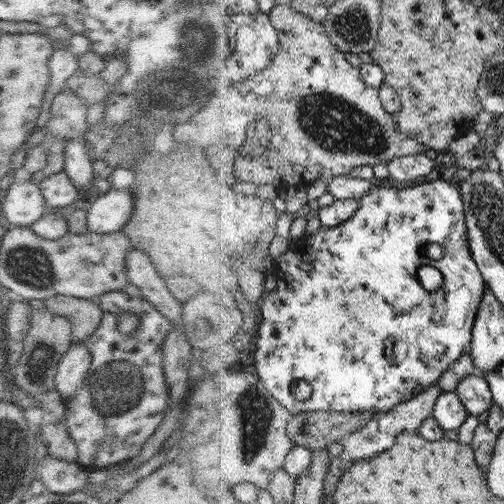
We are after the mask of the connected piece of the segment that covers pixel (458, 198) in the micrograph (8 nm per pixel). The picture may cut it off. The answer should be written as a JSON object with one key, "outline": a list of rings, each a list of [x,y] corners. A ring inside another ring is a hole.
{"outline":[[[436,179],[436,180],[432,180],[432,181],[426,181],[426,182],[423,182],[423,181],[421,181],[421,182],[419,182],[419,183],[417,183],[417,184],[415,184],[415,185],[414,185],[414,187],[407,187],[407,188],[396,188],[396,187],[389,187],[389,188],[385,188],[385,187],[382,187],[382,186],[381,186],[381,187],[380,187],[380,186],[377,186],[377,185],[376,185],[376,186],[374,186],[374,187],[373,187],[373,189],[372,189],[372,190],[371,190],[371,191],[370,191],[370,192],[369,192],[369,193],[368,193],[368,194],[367,194],[367,195],[366,195],[366,196],[365,196],[365,197],[364,197],[364,198],[363,198],[363,200],[362,200],[362,201],[361,201],[361,207],[360,207],[360,210],[359,210],[359,211],[358,211],[358,212],[356,212],[356,214],[355,214],[355,215],[354,215],[354,218],[351,218],[351,219],[350,219],[350,220],[348,220],[348,222],[347,222],[347,223],[344,223],[344,224],[340,224],[340,226],[335,226],[335,227],[326,227],[326,226],[323,226],[323,227],[321,227],[321,228],[320,228],[320,230],[318,230],[318,232],[316,232],[316,233],[315,233],[315,234],[313,234],[313,235],[310,235],[310,236],[307,236],[307,235],[305,235],[305,236],[304,236],[304,237],[302,237],[302,238],[301,238],[301,239],[300,239],[300,240],[299,240],[299,241],[298,241],[298,242],[297,242],[297,243],[296,243],[296,244],[295,244],[295,246],[294,246],[294,247],[290,247],[290,251],[289,251],[289,252],[287,252],[287,253],[286,253],[286,254],[284,254],[284,255],[282,255],[282,256],[281,256],[281,257],[280,257],[280,258],[279,258],[279,259],[278,259],[278,260],[277,260],[277,261],[276,261],[276,262],[275,262],[275,268],[276,268],[276,270],[275,270],[275,275],[276,275],[276,278],[277,278],[277,280],[278,280],[278,290],[275,290],[275,291],[255,291],[255,292],[254,292],[254,293],[255,293],[255,294],[259,294],[259,295],[261,295],[261,297],[262,297],[262,300],[260,300],[260,302],[259,302],[259,304],[260,304],[260,307],[261,307],[261,311],[262,311],[262,312],[260,312],[260,321],[259,321],[259,322],[258,322],[258,323],[257,323],[257,324],[256,324],[256,330],[255,330],[255,331],[254,331],[254,332],[253,332],[253,333],[252,333],[252,338],[251,338],[251,348],[252,348],[252,349],[251,349],[251,350],[250,350],[250,367],[252,367],[252,368],[253,368],[253,369],[254,369],[254,370],[255,370],[255,371],[256,371],[256,372],[257,372],[257,373],[258,373],[258,375],[259,375],[259,376],[260,376],[260,377],[261,377],[261,378],[262,378],[262,380],[264,380],[264,383],[265,383],[265,384],[266,384],[266,387],[267,387],[267,388],[268,388],[268,389],[269,389],[269,390],[270,390],[270,392],[272,392],[272,394],[274,394],[274,396],[276,396],[276,398],[277,398],[277,399],[278,399],[278,400],[279,400],[279,401],[280,401],[280,402],[281,402],[281,403],[282,403],[282,404],[283,404],[283,405],[284,405],[284,406],[285,406],[285,407],[286,407],[286,408],[288,408],[288,410],[290,410],[290,412],[293,412],[293,414],[294,414],[294,415],[301,415],[301,414],[305,414],[305,413],[309,413],[309,414],[311,414],[311,415],[313,415],[313,414],[314,414],[314,413],[315,413],[315,412],[322,412],[322,411],[338,411],[338,412],[340,412],[340,414],[341,414],[341,415],[345,415],[345,416],[351,416],[351,414],[353,414],[353,413],[358,413],[358,414],[360,414],[360,413],[362,413],[362,412],[364,412],[364,413],[366,413],[366,414],[367,414],[367,413],[371,413],[371,414],[375,414],[375,413],[378,413],[378,412],[382,412],[382,411],[391,411],[391,410],[392,410],[392,409],[393,409],[393,408],[396,408],[396,407],[398,407],[398,406],[399,406],[399,404],[402,404],[402,403],[404,403],[404,402],[408,402],[408,400],[412,400],[412,399],[414,399],[414,396],[416,396],[416,395],[418,395],[418,394],[422,394],[422,392],[424,392],[424,391],[426,391],[426,390],[427,390],[427,389],[430,389],[430,388],[432,388],[432,387],[436,387],[436,386],[437,386],[437,385],[439,385],[439,383],[440,383],[440,382],[441,382],[441,380],[442,380],[442,379],[443,379],[443,376],[444,376],[444,375],[446,375],[446,374],[447,374],[447,372],[448,372],[448,370],[450,370],[450,368],[452,368],[452,365],[453,365],[453,364],[454,364],[454,363],[455,363],[455,362],[456,362],[456,361],[457,361],[457,360],[460,360],[460,359],[462,359],[462,358],[463,358],[463,356],[464,356],[464,355],[468,355],[468,354],[469,354],[469,353],[470,353],[470,352],[471,352],[471,343],[472,343],[472,342],[473,342],[473,341],[474,341],[474,337],[473,337],[473,335],[474,335],[474,326],[475,326],[475,320],[476,320],[476,318],[477,318],[477,315],[478,315],[478,314],[479,314],[479,312],[480,312],[480,304],[481,304],[481,303],[482,303],[482,302],[483,302],[483,298],[484,298],[484,291],[486,291],[486,290],[487,290],[487,282],[485,282],[485,280],[484,280],[484,277],[483,277],[483,276],[482,276],[482,273],[481,273],[481,270],[480,270],[480,268],[479,268],[479,266],[478,266],[478,265],[476,265],[476,264],[475,264],[475,260],[473,260],[473,256],[472,256],[472,253],[471,253],[471,244],[470,244],[470,243],[469,243],[469,242],[468,242],[468,230],[467,230],[467,215],[466,215],[466,212],[464,212],[464,197],[463,197],[463,196],[464,196],[464,193],[463,193],[463,192],[462,192],[462,189],[460,189],[460,183],[457,183],[457,184],[456,184],[456,183],[455,183],[455,184],[452,184],[452,182],[447,182],[447,181],[446,181],[446,180],[445,180],[445,179]],[[432,243],[438,243],[438,244],[439,244],[439,245],[441,245],[441,247],[442,247],[442,249],[443,249],[443,250],[444,250],[444,256],[443,256],[443,258],[442,258],[442,259],[441,259],[441,260],[438,260],[438,261],[436,261],[436,260],[432,260],[432,258],[430,258],[430,256],[427,256],[427,254],[426,254],[426,250],[425,250],[425,247],[427,247],[427,246],[428,246],[428,244],[432,244]],[[424,266],[431,266],[431,267],[432,267],[432,266],[436,266],[436,267],[437,267],[437,268],[438,268],[438,269],[439,269],[439,270],[440,270],[440,271],[441,271],[441,273],[442,273],[442,274],[443,274],[443,276],[444,276],[444,282],[443,282],[443,284],[442,284],[442,285],[441,285],[441,287],[440,287],[440,288],[439,288],[439,289],[437,289],[437,290],[435,290],[435,291],[430,291],[430,290],[426,290],[426,288],[424,288],[424,284],[422,284],[422,282],[420,282],[420,278],[418,278],[418,272],[420,272],[420,268],[424,268]],[[300,380],[304,380],[304,381],[305,381],[305,382],[308,382],[308,383],[309,383],[309,384],[312,384],[312,386],[314,386],[314,393],[312,393],[312,397],[310,397],[310,399],[308,399],[308,400],[306,400],[306,401],[302,401],[302,400],[300,400],[300,399],[298,399],[298,396],[296,396],[296,394],[294,394],[294,384],[297,384],[297,383],[298,383],[298,382],[299,382],[299,381],[300,381]]]}

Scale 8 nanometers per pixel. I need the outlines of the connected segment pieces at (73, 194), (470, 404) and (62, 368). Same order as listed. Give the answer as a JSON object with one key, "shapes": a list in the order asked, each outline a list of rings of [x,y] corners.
{"shapes":[[[[66,171],[40,178],[38,182],[42,195],[44,195],[47,207],[70,206],[73,202],[80,202],[81,191],[74,186]]],[[[479,373],[468,375],[460,384],[457,393],[470,415],[480,416],[480,413],[489,410],[493,403],[488,382]]],[[[72,343],[70,349],[64,353],[55,374],[55,387],[64,402],[68,402],[79,392],[91,362],[88,347],[83,343]]]]}

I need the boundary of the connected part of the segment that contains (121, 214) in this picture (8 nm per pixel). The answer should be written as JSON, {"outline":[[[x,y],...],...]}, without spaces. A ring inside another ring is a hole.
{"outline":[[[131,188],[109,190],[96,198],[88,209],[87,228],[94,233],[121,230],[132,217],[134,194]]]}

